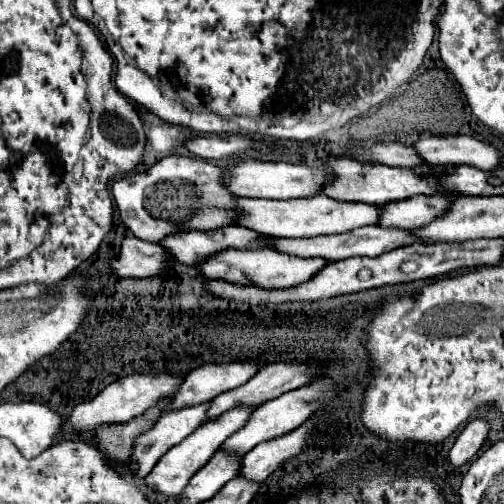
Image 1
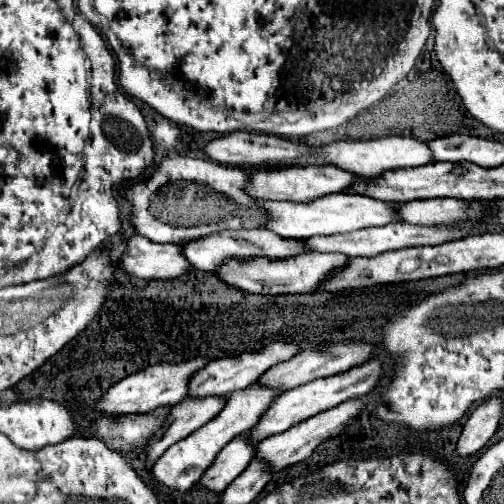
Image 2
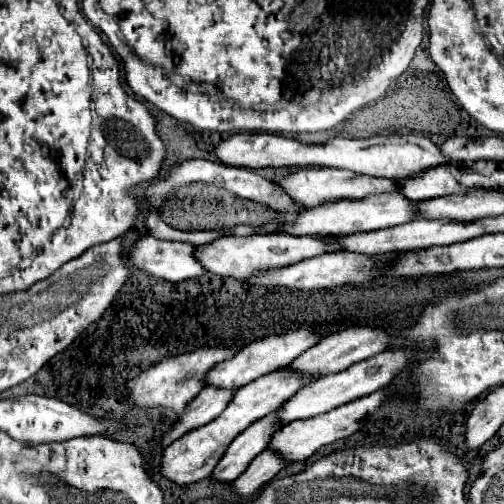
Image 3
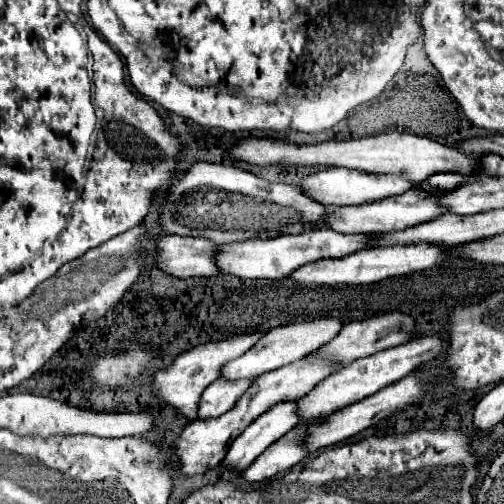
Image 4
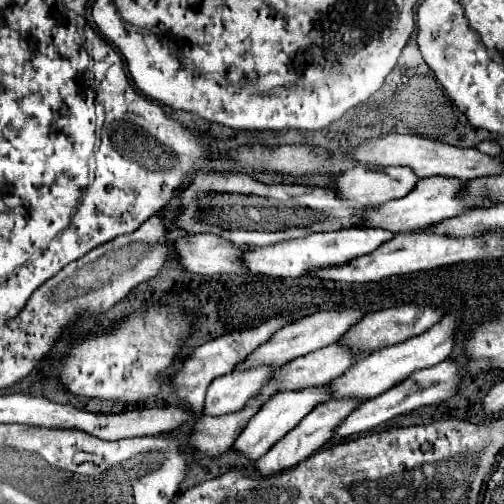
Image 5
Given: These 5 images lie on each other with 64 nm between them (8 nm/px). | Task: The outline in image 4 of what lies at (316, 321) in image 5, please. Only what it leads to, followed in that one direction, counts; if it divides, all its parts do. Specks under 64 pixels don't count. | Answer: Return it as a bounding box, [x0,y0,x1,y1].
[222,318,344,380]

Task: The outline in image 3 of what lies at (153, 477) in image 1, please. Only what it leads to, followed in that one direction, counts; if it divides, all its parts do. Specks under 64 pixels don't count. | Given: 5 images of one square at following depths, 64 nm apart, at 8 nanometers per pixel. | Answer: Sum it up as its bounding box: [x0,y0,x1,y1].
[162,368,316,484]

